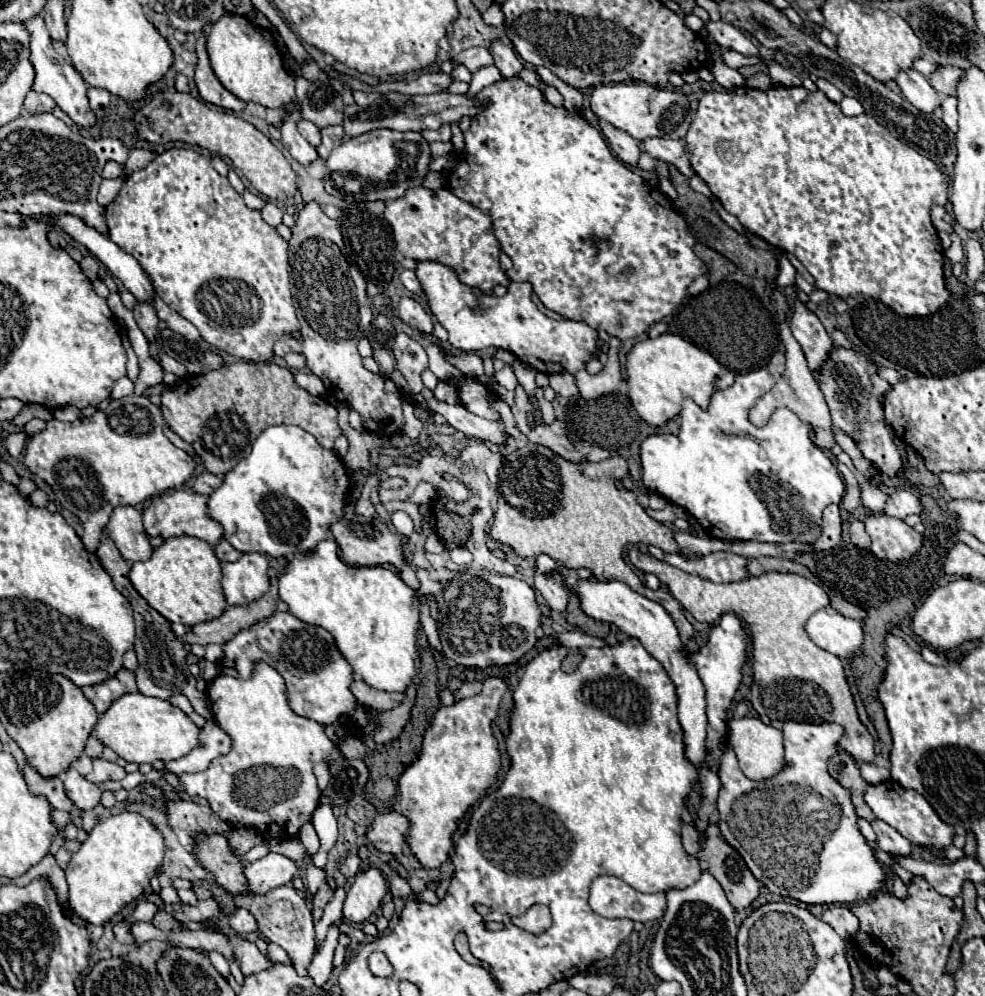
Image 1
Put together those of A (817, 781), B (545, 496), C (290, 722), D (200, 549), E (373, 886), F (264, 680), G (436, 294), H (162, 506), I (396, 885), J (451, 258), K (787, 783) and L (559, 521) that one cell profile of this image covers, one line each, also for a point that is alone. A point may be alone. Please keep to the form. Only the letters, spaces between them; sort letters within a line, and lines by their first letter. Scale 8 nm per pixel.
A K
B L
C F
D
E
G
H
I
J

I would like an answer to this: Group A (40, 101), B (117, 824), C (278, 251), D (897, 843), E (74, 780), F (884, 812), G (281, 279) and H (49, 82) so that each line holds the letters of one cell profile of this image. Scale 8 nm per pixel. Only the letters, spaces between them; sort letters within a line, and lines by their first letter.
A
B
C G
D
E
F
H

